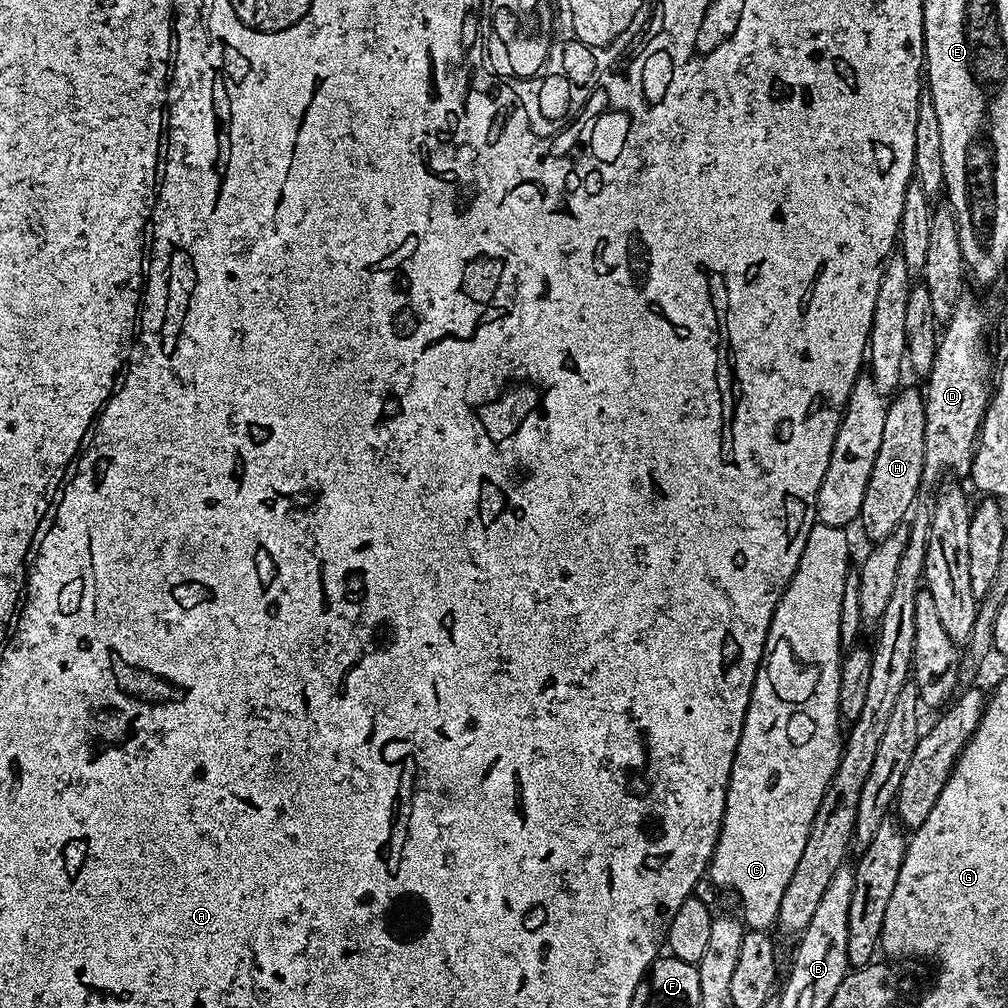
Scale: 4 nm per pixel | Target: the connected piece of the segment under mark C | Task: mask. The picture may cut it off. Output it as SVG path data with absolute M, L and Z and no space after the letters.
M819 522L813 524L798 570L774 610L750 694L742 738L738 738L738 750L730 770L720 837L706 876L718 887L733 888L740 895L740 904L744 907L743 923L752 930L768 930L775 925L778 906L782 906L782 894L798 866L798 858L802 858L802 849L806 846L822 794L826 794L840 765L842 721L838 710L838 686L842 649L838 622L842 590L850 570L848 534L843 528Z

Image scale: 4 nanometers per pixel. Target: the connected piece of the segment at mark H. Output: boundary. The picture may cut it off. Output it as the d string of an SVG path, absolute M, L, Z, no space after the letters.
M901 387L887 401L888 409L886 410L886 427L882 430L882 446L878 449L878 454L874 458L874 470L870 474L870 483L866 485L866 498L862 498L862 510L858 521L859 527L864 527L864 532L869 536L869 541L875 542L886 538L890 534L894 534L894 530L901 527L909 519L910 513L913 511L914 505L917 503L916 495L922 492L920 483L922 482L922 466L924 465L924 451L926 450L926 410L924 409L924 392L921 389Z

